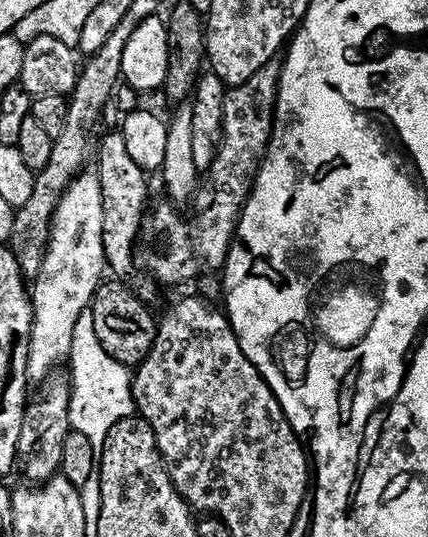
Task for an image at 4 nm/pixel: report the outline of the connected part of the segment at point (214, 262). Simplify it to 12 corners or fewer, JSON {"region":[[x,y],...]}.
{"region":[[282,61],[225,96],[193,198],[191,246],[215,268],[271,139]]}

